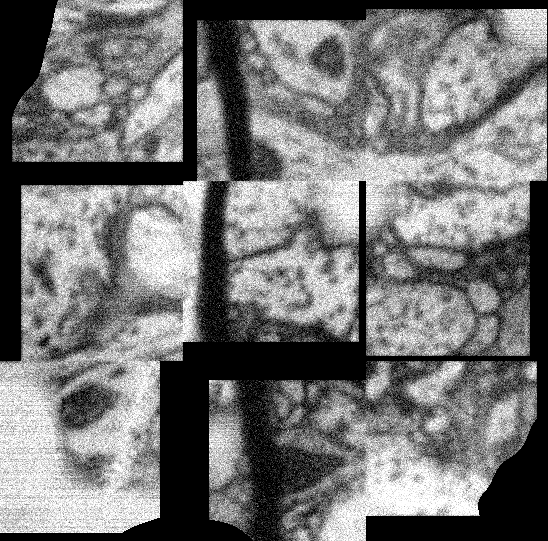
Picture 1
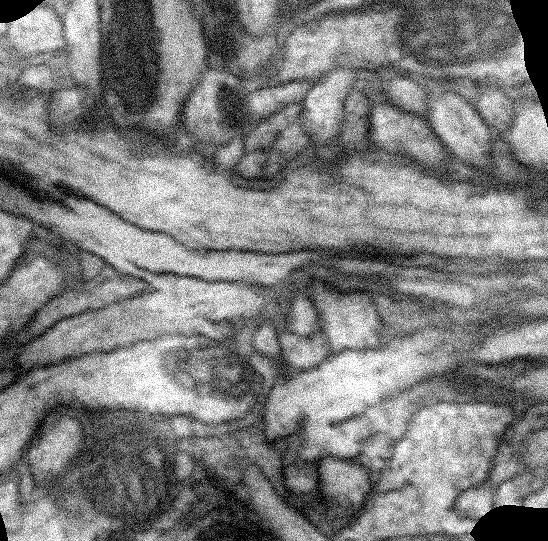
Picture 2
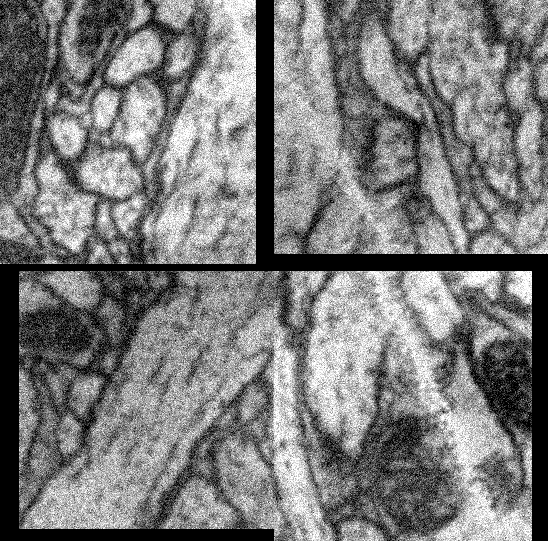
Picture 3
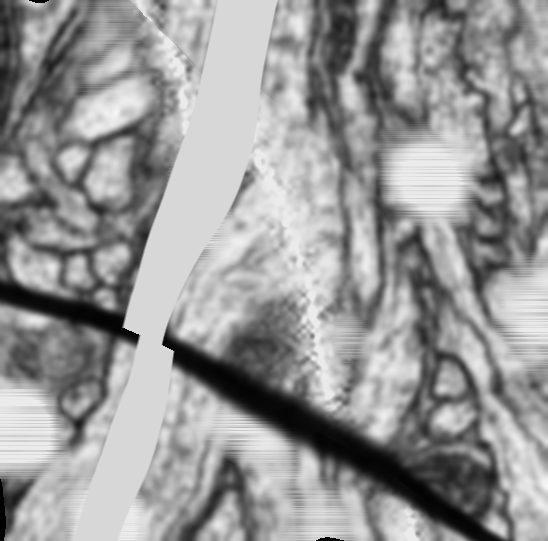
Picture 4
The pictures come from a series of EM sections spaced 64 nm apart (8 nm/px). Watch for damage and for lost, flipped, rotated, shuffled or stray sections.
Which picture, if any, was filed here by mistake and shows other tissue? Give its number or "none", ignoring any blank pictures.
1

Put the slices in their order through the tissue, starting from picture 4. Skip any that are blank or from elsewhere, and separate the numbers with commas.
4, 3, 2

